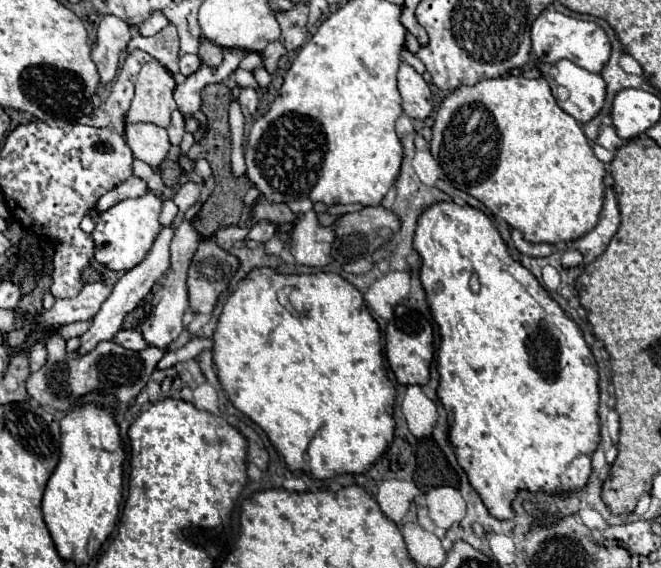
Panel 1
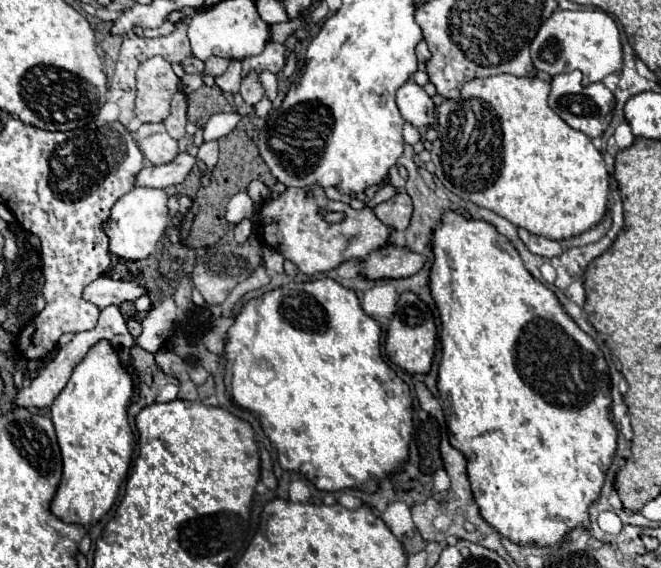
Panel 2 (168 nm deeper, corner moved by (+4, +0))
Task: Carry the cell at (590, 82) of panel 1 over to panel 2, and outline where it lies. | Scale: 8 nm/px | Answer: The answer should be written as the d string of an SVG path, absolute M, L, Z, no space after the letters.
M561 73L555 75L551 81L551 93L549 93L549 107L573 129L585 133L587 137L601 137L605 129L611 123L611 111L615 105L615 95L611 89L607 89L603 83L593 83L583 87L581 85L581 73Z

